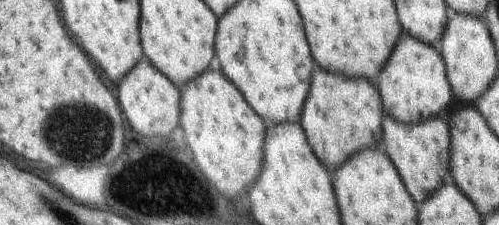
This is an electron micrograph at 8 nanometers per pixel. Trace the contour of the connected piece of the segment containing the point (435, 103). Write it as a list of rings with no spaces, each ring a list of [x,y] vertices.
[[[407,31],[401,35],[390,60],[376,80],[385,112],[405,123],[448,117],[457,106],[442,52],[431,43],[413,38]]]

